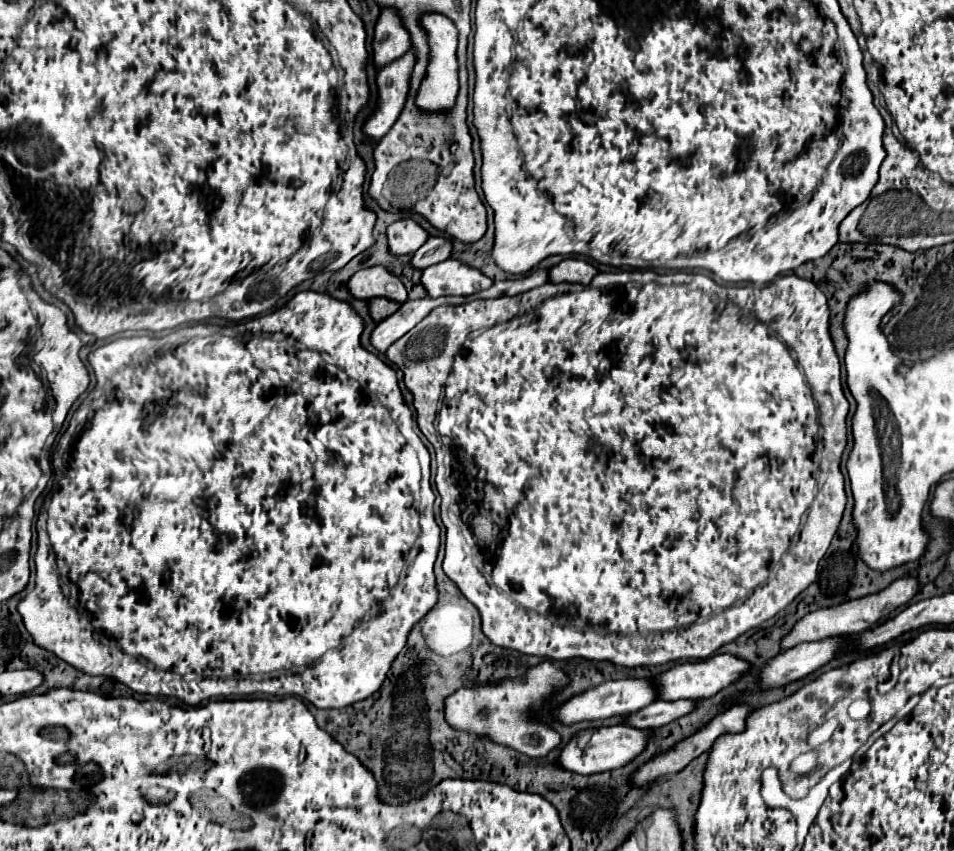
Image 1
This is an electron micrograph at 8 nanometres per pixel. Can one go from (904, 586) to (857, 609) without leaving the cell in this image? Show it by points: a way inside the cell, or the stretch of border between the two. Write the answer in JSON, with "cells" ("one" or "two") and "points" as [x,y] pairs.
{"cells":"one","points":[[880,600]]}

